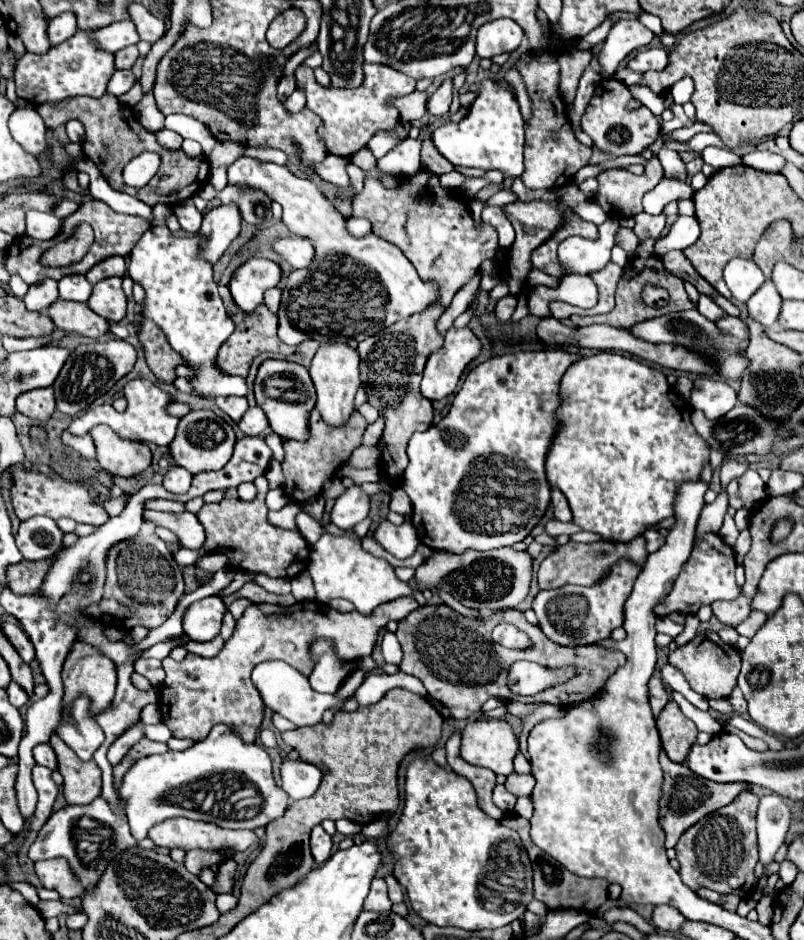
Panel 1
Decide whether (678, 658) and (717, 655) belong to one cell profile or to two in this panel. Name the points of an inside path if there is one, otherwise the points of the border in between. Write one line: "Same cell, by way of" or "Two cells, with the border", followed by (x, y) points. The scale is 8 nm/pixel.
Same cell, by way of (699, 665)

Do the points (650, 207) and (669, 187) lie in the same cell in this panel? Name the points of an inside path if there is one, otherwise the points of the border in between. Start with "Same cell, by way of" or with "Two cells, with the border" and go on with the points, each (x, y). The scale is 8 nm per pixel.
Same cell, by way of (659, 197)

